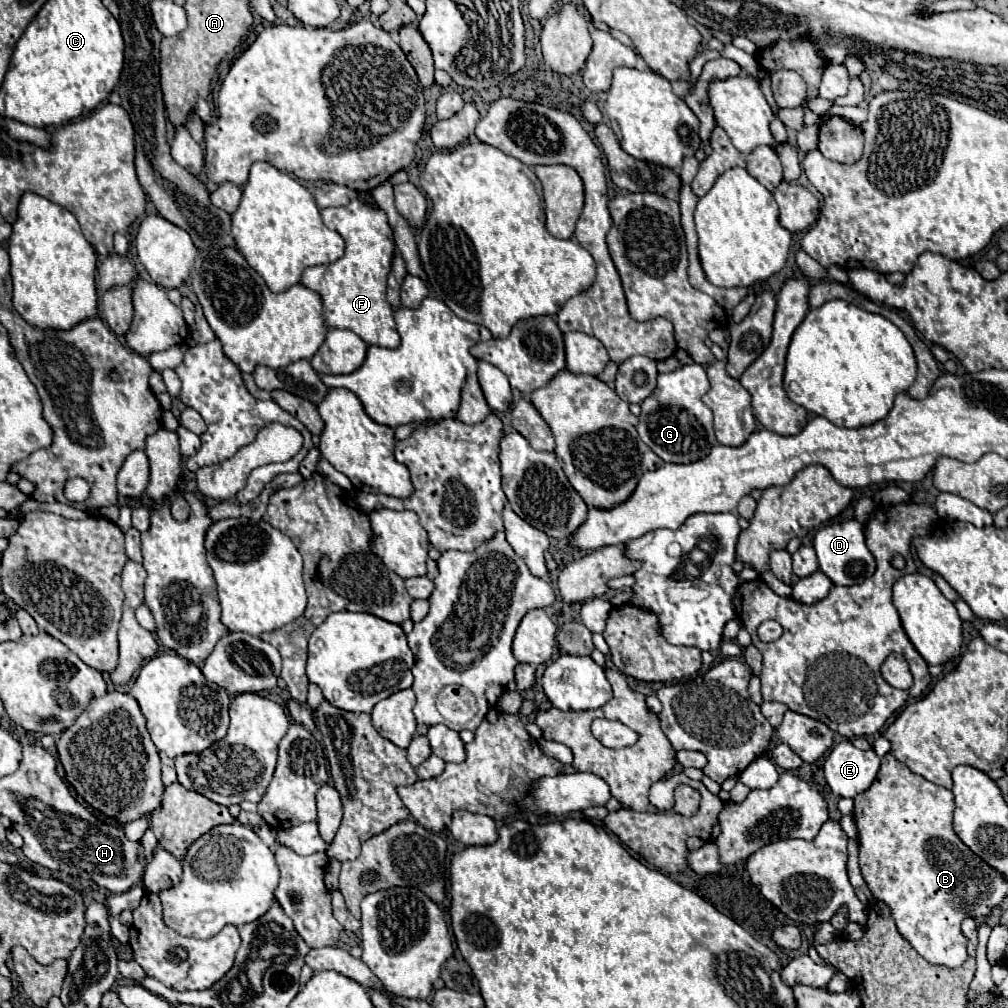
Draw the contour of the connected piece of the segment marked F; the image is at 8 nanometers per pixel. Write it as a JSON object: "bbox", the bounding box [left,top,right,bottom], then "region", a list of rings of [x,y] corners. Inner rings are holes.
{"bbox":[301,199,399,347],"region":[[[353,199],[345,207],[321,209],[321,219],[329,229],[335,229],[345,239],[345,255],[331,265],[319,265],[303,271],[301,283],[323,299],[323,321],[333,329],[349,329],[357,333],[367,345],[399,347],[399,333],[393,321],[393,309],[387,301],[387,275],[395,255],[395,241],[387,215],[365,203]]]}

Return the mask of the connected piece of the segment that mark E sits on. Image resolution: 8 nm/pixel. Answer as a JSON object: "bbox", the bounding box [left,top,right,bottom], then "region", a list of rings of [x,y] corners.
{"bbox":[825,741,879,797],"region":[[[841,741],[825,759],[825,779],[839,797],[855,797],[871,787],[879,771],[879,757],[873,749],[861,751],[851,741]]]}

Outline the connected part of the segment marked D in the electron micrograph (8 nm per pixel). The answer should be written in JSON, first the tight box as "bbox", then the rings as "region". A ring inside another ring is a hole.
{"bbox":[813,519,875,585],"region":[[[857,519],[829,523],[815,533],[813,547],[817,551],[819,569],[835,583],[835,585],[859,585],[867,577],[875,573],[875,557],[865,545],[865,527]]]}

